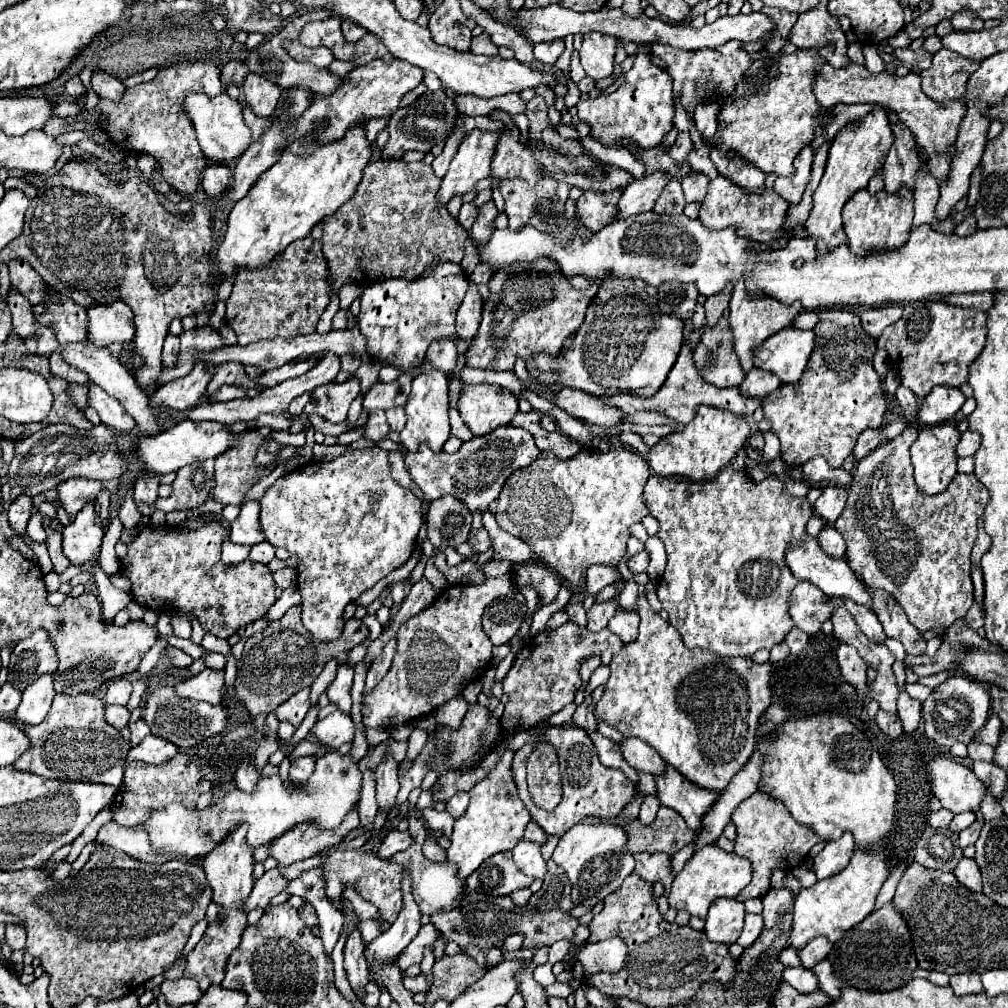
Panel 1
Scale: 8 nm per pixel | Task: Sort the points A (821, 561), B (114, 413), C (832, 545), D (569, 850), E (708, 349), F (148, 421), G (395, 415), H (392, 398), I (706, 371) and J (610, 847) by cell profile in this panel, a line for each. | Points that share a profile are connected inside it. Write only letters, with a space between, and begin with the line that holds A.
A
B
C
D J
E I
F
G
H

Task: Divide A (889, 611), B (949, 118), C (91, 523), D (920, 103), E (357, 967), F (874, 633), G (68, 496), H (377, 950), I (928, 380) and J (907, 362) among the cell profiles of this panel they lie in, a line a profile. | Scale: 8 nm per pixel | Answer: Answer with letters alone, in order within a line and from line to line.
A
B D
C
E
F
G
H
I J

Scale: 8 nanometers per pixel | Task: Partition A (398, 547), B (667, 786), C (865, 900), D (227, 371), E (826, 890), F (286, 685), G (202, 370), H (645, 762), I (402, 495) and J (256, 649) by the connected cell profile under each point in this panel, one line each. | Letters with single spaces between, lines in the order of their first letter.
A I
B
C E
D
F J
G
H

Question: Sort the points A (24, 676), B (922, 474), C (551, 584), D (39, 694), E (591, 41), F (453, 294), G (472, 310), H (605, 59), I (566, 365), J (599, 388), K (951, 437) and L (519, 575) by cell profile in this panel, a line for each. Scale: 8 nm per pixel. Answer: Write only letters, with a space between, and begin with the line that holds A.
A
B K
C L
D
E H
F
G
I J

